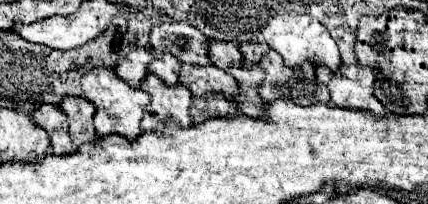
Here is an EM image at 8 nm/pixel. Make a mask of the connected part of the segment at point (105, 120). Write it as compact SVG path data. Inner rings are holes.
M91 68L89 72L85 72L85 76L81 78L81 88L83 88L83 96L91 100L97 108L93 120L95 120L95 130L101 138L109 134L121 134L129 140L135 140L141 134L141 118L145 106L149 104L147 92L139 88L131 88L127 82L117 78L115 72L109 68Z

